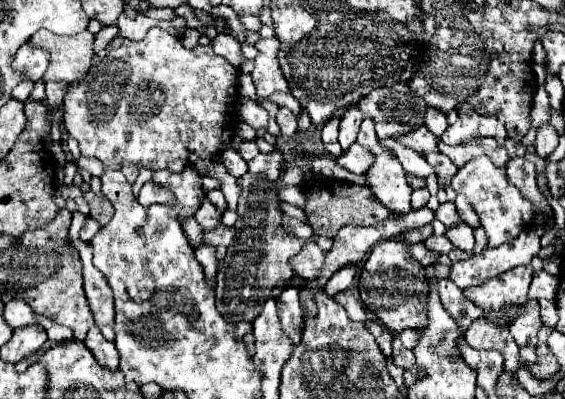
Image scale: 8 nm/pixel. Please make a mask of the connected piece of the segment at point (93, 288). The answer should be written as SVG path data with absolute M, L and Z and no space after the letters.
M75 213L71 229L69 229L69 237L71 237L71 243L77 247L81 263L83 263L83 287L85 287L85 295L89 299L95 323L101 329L103 337L107 341L113 341L115 339L115 331L113 331L113 325L115 325L113 293L111 293L111 287L107 285L107 279L103 277L103 273L99 269L95 269L93 263L91 263L91 257L93 257L91 245L83 243L79 239L79 231L83 227L83 223L85 223L85 215Z

